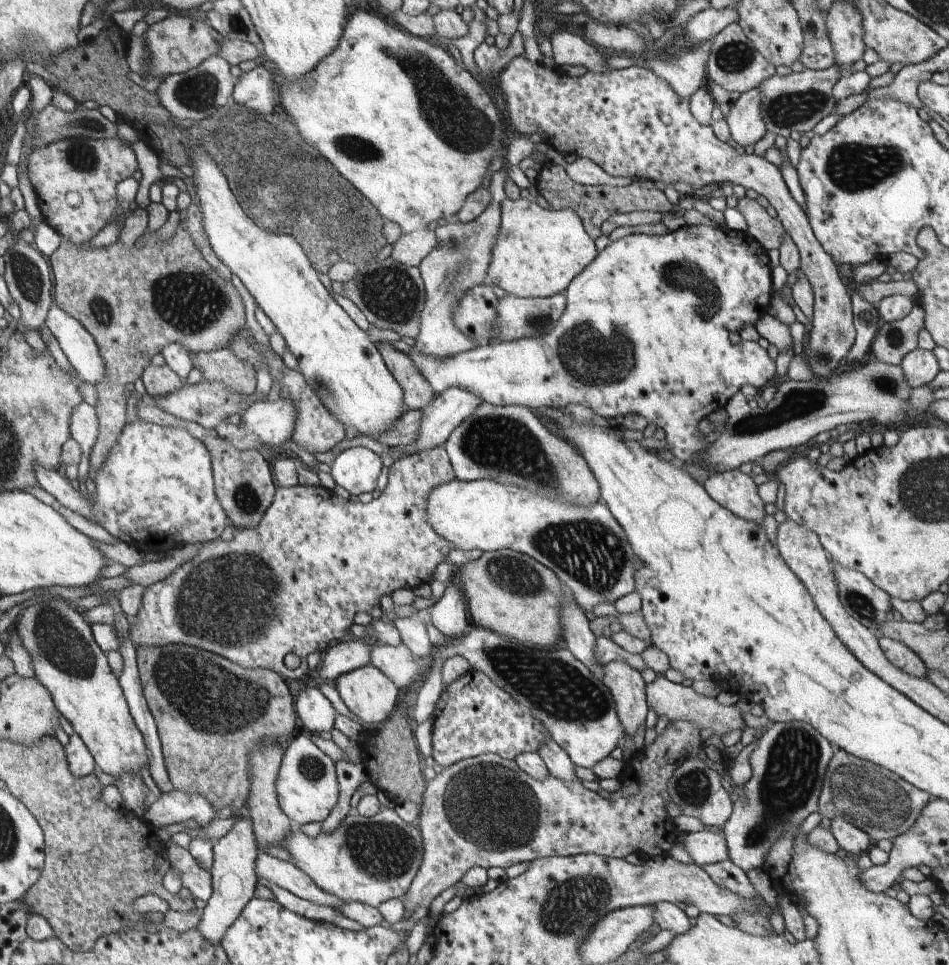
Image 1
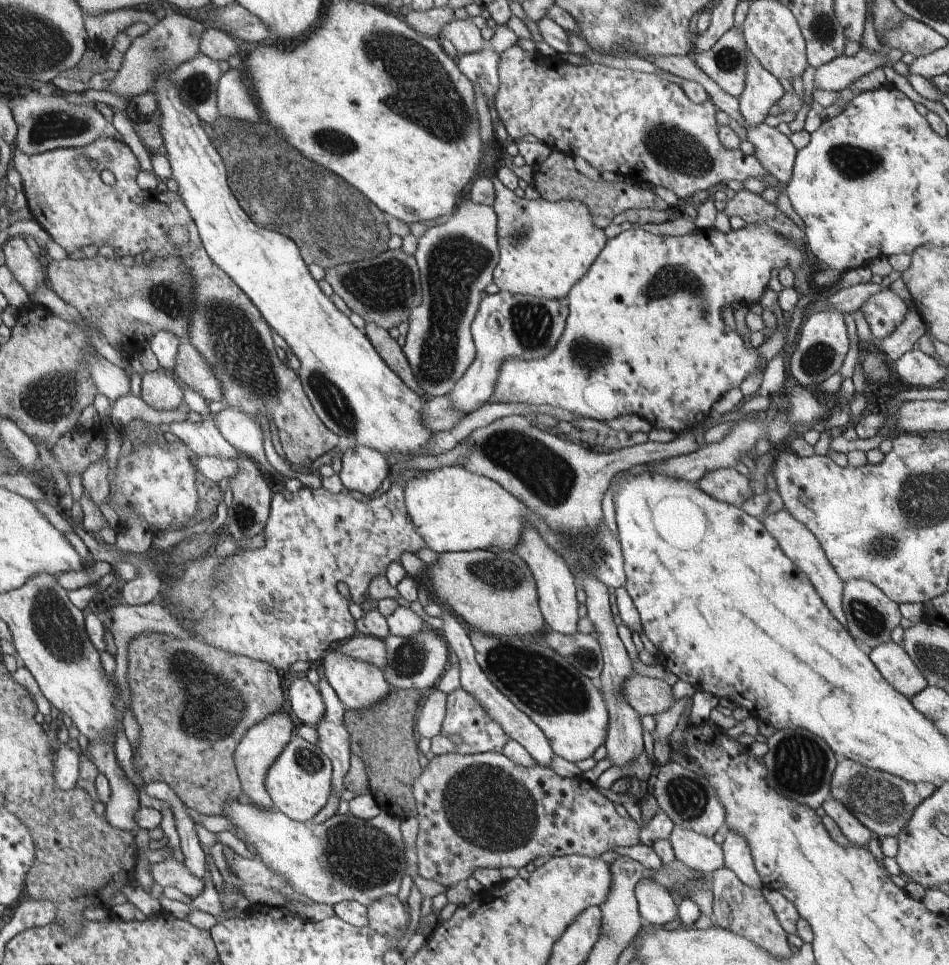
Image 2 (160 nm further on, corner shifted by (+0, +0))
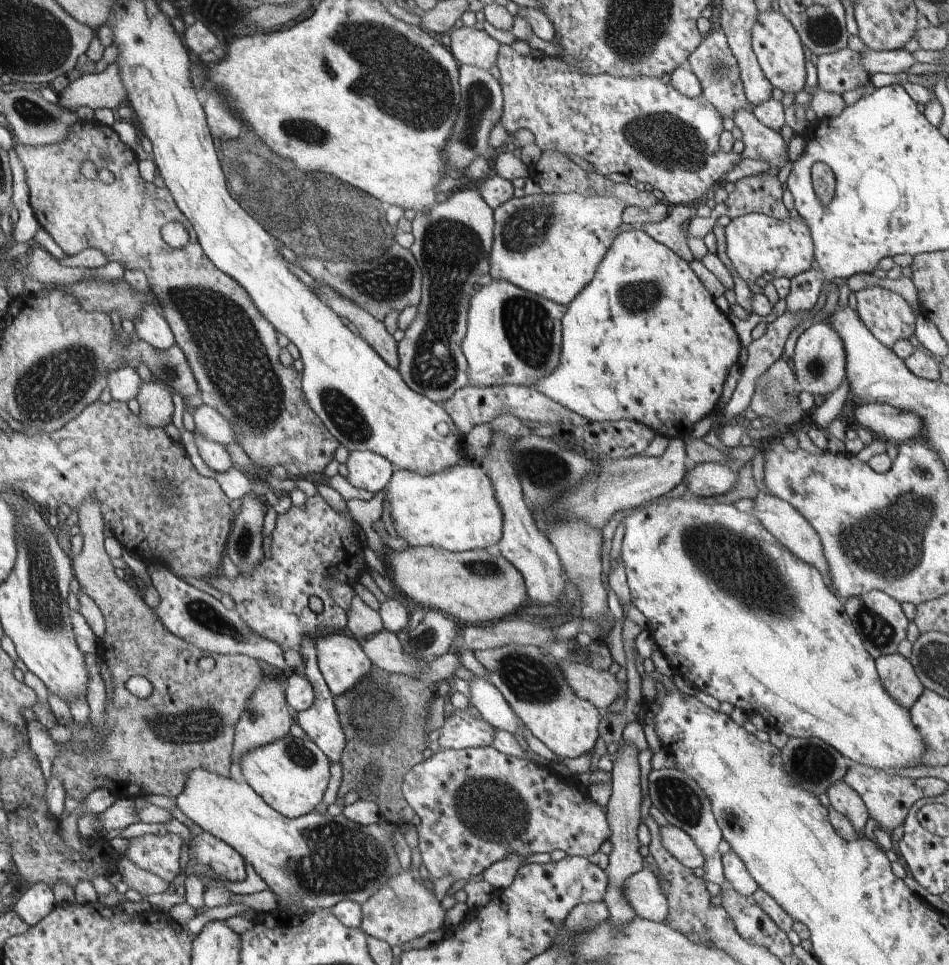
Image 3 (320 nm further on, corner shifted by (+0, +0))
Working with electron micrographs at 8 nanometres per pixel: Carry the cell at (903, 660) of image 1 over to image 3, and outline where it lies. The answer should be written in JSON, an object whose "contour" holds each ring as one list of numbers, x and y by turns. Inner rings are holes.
{"contour":[[899,653,886,655,875,660,884,690,906,710,918,700,924,686,912,663]]}

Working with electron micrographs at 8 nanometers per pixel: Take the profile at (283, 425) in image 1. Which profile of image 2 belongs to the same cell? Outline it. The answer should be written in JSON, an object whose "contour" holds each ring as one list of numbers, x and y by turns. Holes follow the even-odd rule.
{"contour":[[229,406,216,413,213,421,224,440,229,442,240,455,251,458,259,465,263,465,274,477,282,481,287,479,279,474,266,459,264,436,258,420,242,412,237,412]]}

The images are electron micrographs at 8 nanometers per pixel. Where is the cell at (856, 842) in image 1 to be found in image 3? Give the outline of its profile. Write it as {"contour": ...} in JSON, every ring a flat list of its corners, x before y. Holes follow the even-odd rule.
{"contour":[[840,779,830,786,827,794,830,806,834,807,840,814,847,816,857,832,865,828,867,820,870,818,867,804,844,779]]}

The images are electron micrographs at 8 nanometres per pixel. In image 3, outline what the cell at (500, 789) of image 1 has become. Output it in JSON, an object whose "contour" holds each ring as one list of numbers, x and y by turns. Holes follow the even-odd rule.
{"contour":[[492,745,485,747,469,748,464,750,443,749,434,753,432,757,424,762,419,762,409,773,406,773,405,784,402,785,402,794,405,794,406,802,410,808,420,817,420,823,416,826,419,838,419,849,422,856,422,870,430,877,442,878,446,874,452,874,455,880,472,879,476,874,484,873,489,866,501,861,504,857,509,857,510,853,519,854,523,860,531,854,540,852,554,852,554,850,564,850,567,855,580,855,583,857,592,856,598,852,600,844,609,839,610,827,607,821,607,810,598,806,584,790,574,788,574,784,568,784,559,774,552,774,549,768,533,764,528,759,517,756,508,756,496,750]]}

